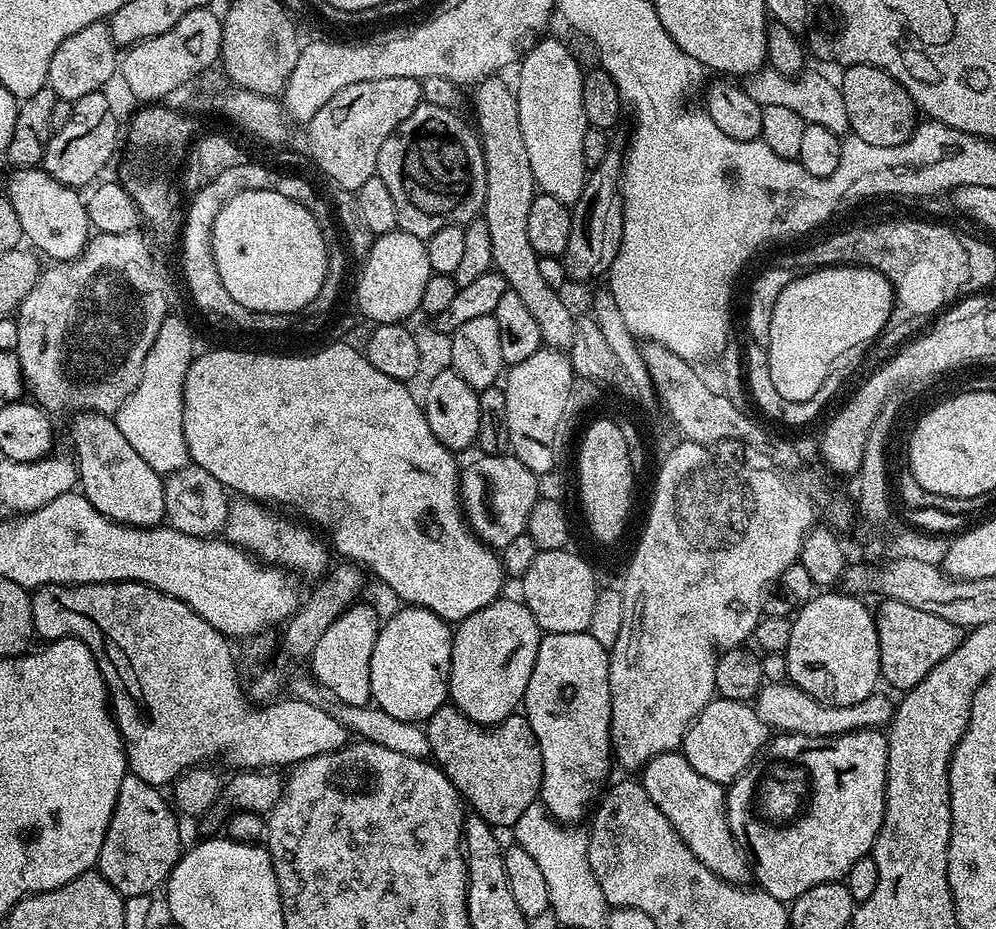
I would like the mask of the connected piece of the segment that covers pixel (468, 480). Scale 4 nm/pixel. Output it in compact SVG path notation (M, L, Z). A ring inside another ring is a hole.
M511 454L503 456L481 455L460 474L460 499L469 528L476 533L477 540L493 550L502 550L514 542L514 538L525 535L530 510L534 510L541 495L536 485L537 473L522 466L522 462Z

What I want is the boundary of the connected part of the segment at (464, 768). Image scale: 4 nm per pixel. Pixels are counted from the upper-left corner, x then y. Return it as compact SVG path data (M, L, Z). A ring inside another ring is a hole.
M446 702L426 722L428 734L428 751L431 759L450 778L457 792L466 801L467 807L475 815L497 830L511 829L526 814L531 804L537 803L542 782L542 750L538 746L538 738L523 715L507 716L501 724L485 726L476 724L468 716L464 716L451 703Z

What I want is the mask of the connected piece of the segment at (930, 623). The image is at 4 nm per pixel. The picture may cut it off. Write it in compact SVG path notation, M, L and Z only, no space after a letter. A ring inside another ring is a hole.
M880 600L880 609L875 609L874 619L876 633L880 643L880 674L883 683L892 688L907 690L918 686L946 658L954 654L963 642L965 633L954 622L946 622L946 618L938 618L938 614L926 614L926 610L918 610L918 606L906 606L906 602Z

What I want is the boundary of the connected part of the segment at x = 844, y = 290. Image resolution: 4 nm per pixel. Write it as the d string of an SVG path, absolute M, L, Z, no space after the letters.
M817 267L815 270L808 270L805 274L797 275L794 282L790 282L790 286L786 286L786 290L782 290L782 295L778 298L778 302L774 302L774 318L770 318L770 338L767 342L768 361L770 362L770 378L774 382L775 390L782 394L783 398L791 401L802 402L804 399L812 398L818 389L823 386L828 371L832 368L835 358L838 354L844 353L852 346L867 345L867 340L875 341L885 328L886 319L890 319L890 299L888 287L885 279L881 275L874 274L870 269L866 268L838 268L838 267Z

